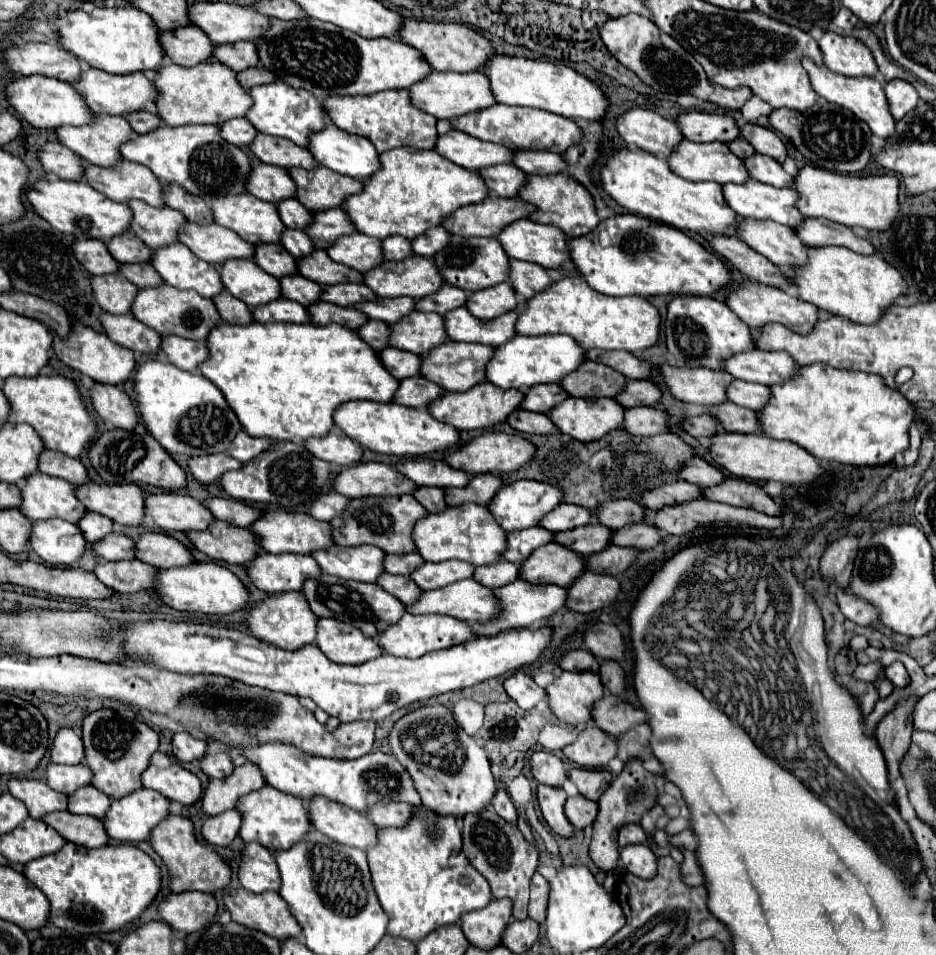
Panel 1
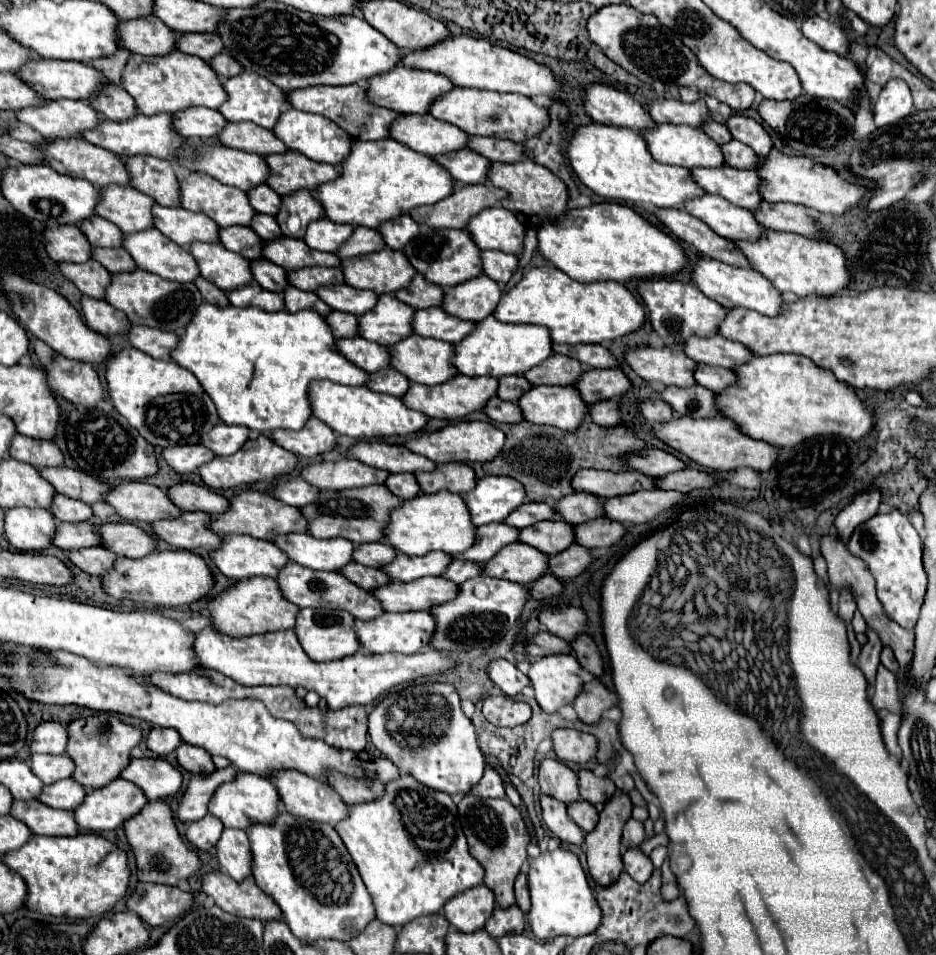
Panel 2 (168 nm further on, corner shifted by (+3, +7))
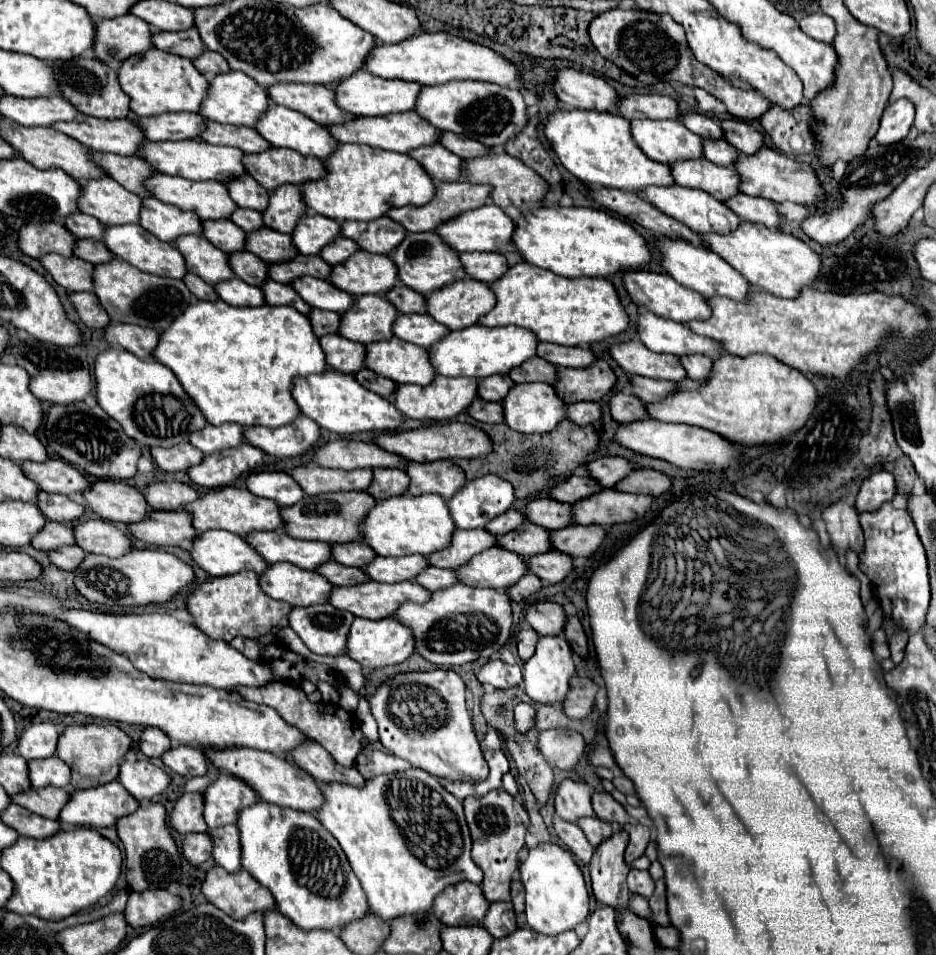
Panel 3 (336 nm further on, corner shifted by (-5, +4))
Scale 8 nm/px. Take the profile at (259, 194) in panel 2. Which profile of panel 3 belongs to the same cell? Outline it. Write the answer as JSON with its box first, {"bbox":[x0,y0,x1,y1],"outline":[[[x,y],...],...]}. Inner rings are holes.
{"bbox":[224,173,268,211],"outline":[[[244,173],[244,175],[236,177],[236,179],[224,181],[224,185],[228,185],[228,193],[230,193],[232,201],[238,207],[256,209],[256,211],[266,209],[266,205],[268,205],[268,191],[262,185],[258,185],[248,173]]]}

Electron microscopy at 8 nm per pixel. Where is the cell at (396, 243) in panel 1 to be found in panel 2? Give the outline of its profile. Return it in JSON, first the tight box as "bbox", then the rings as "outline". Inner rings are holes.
{"bbox":[338,226,384,258],"outline":[[[364,226],[356,228],[352,238],[348,242],[344,242],[344,246],[338,250],[340,258],[352,258],[358,254],[370,254],[370,252],[378,252],[384,250],[384,238],[380,238],[378,230],[368,230]]]}

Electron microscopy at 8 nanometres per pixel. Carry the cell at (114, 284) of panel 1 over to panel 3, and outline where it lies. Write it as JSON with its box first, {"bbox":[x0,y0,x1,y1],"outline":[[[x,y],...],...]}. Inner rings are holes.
{"bbox":[38,253,94,291],"outline":[[[46,253],[38,257],[52,279],[68,291],[92,291],[92,269],[94,265],[78,257],[60,257],[56,253]]]}

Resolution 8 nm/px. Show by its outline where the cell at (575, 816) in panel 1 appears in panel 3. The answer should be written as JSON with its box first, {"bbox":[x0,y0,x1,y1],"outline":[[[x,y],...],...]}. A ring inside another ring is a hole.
{"bbox":[578,817,614,847],"outline":[[[584,817],[578,821],[578,825],[584,831],[584,835],[592,847],[598,847],[602,841],[612,837],[612,833],[614,833],[612,825],[606,821],[600,821],[598,817]]]}

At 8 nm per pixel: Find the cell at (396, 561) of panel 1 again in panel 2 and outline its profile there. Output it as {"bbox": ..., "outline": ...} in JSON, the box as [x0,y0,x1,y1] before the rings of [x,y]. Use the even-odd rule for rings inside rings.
{"bbox":[354,542,398,568],"outline":[[[372,542],[372,544],[360,544],[354,550],[354,562],[374,568],[384,568],[392,558],[396,558],[398,552],[392,550],[392,546],[384,542]]]}

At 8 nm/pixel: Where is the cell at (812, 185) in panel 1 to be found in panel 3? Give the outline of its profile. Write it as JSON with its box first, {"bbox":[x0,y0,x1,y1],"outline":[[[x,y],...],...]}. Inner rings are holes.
{"bbox":[734,147,824,205],"outline":[[[762,147],[758,149],[754,155],[738,155],[738,159],[734,161],[734,169],[740,177],[740,191],[746,195],[754,195],[754,197],[764,197],[770,201],[792,201],[792,203],[800,203],[800,205],[812,205],[824,199],[824,189],[818,183],[816,173],[804,165],[804,163],[796,163],[794,159],[788,159],[784,153],[778,153],[776,149],[768,149]]]}

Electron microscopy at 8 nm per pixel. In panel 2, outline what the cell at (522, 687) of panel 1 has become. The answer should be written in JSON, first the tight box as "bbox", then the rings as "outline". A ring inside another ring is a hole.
{"bbox":[488,660,530,698],"outline":[[[494,660],[488,666],[488,676],[492,682],[510,698],[518,698],[526,686],[530,686],[528,676],[522,674],[514,664],[508,660]]]}

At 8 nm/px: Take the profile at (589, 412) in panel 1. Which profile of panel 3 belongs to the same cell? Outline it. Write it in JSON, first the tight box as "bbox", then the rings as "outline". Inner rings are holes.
{"bbox":[502,383,566,433],"outline":[[[548,383],[512,385],[502,409],[504,423],[520,433],[546,433],[566,419],[566,405]]]}

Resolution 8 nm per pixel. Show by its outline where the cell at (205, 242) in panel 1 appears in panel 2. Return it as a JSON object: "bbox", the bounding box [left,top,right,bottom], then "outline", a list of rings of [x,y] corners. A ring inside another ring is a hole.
{"bbox":[152,204,220,248],"outline":[[[156,204],[152,212],[154,226],[178,246],[188,248],[192,242],[220,242],[220,226],[204,214],[188,212],[184,208],[166,208],[160,204]]]}

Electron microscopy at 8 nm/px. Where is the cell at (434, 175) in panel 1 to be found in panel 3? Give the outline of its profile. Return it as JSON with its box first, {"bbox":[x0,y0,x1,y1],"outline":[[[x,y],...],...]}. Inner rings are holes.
{"bbox":[302,145,434,221],"outline":[[[338,145],[324,161],[326,177],[302,185],[302,199],[308,209],[338,221],[370,221],[386,215],[392,207],[424,205],[434,197],[434,183],[424,169],[408,155],[382,151],[368,145]]]}

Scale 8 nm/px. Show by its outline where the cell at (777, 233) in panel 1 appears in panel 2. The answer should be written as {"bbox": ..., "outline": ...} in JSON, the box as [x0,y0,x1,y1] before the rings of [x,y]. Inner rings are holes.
{"bbox":[686,194,766,242],"outline":[[[706,194],[704,198],[694,198],[686,202],[686,212],[706,222],[716,234],[730,240],[746,240],[756,242],[766,232],[756,220],[754,212],[744,210],[740,206],[732,206],[732,202]]]}

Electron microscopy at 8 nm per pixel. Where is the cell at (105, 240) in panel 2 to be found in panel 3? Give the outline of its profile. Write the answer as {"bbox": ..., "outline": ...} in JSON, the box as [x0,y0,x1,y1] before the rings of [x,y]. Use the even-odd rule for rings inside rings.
{"bbox":[64,211,104,239],"outline":[[[80,211],[72,213],[72,217],[66,217],[64,227],[74,237],[80,237],[80,239],[102,239],[102,231],[104,231],[104,225],[96,217],[84,215]]]}

